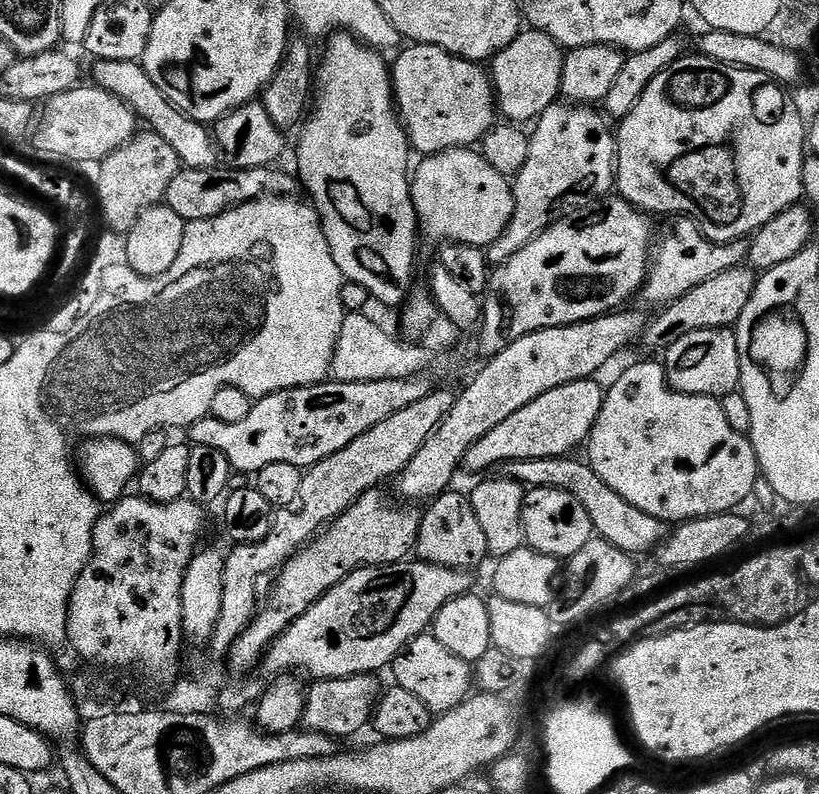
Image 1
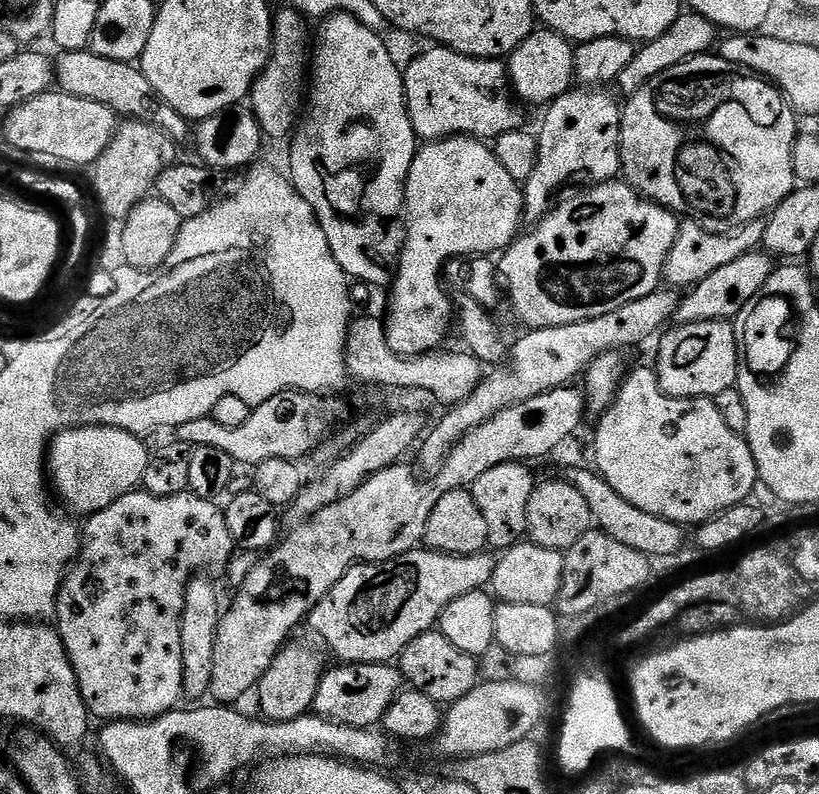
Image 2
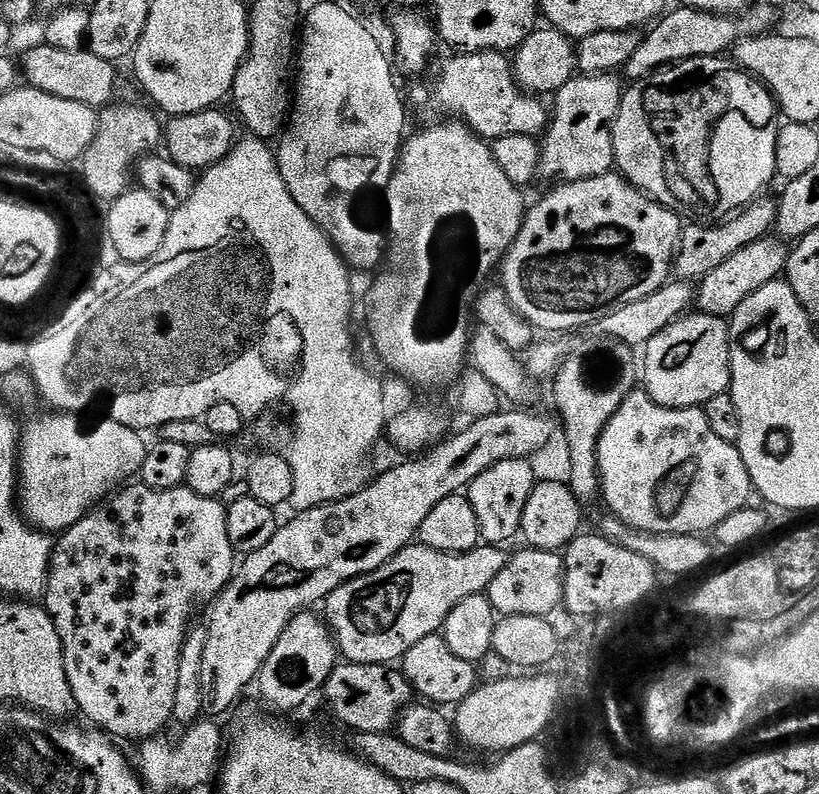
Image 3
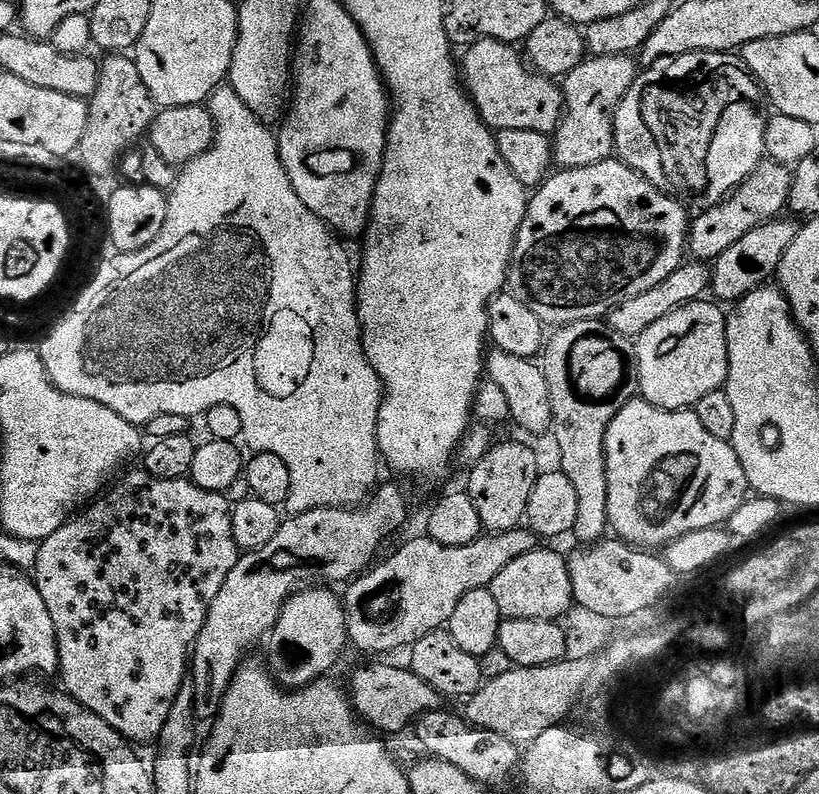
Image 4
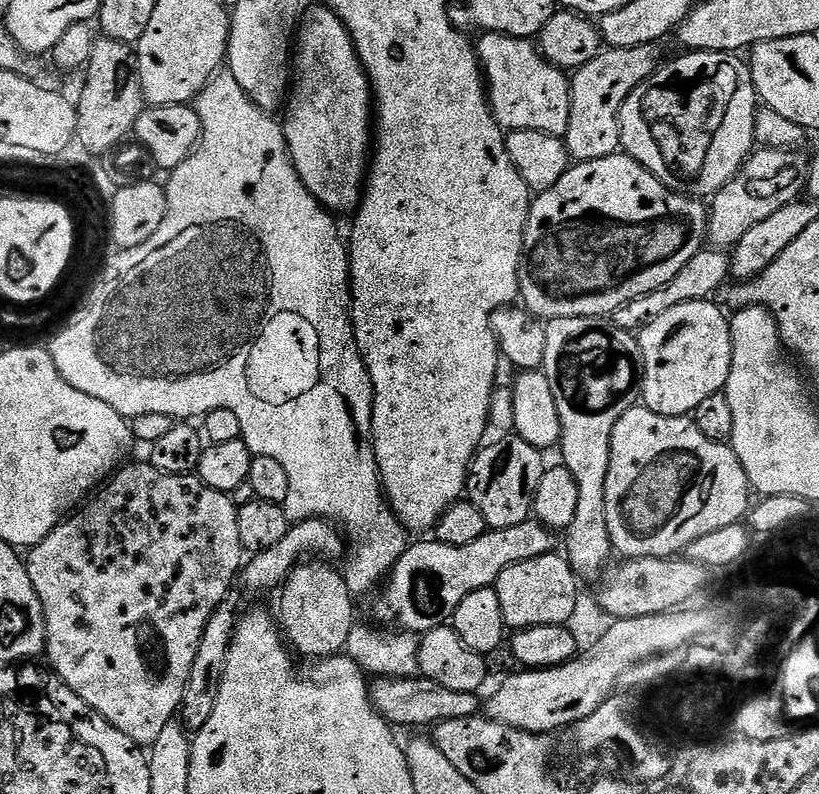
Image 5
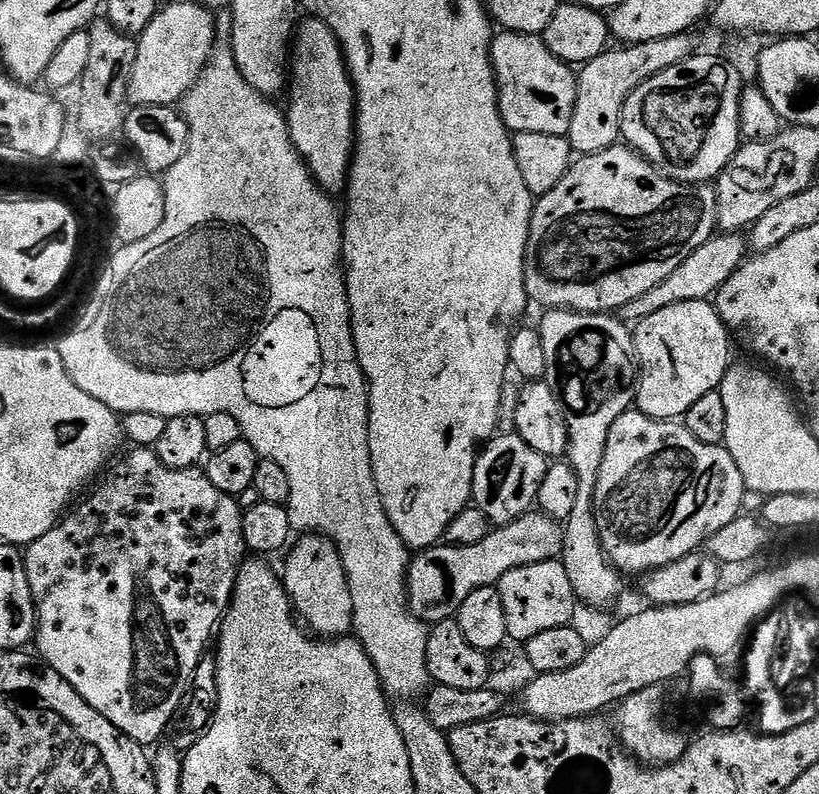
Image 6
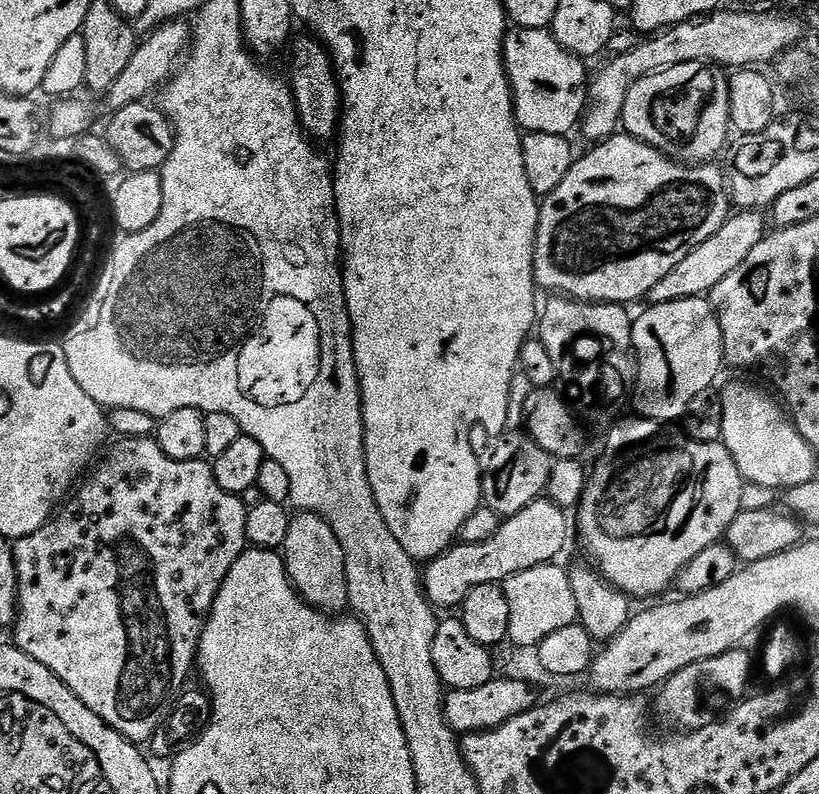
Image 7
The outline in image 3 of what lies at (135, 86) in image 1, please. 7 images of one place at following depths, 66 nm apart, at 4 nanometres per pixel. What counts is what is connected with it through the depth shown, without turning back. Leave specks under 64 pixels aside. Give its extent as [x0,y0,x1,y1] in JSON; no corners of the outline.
[22,42,117,110]

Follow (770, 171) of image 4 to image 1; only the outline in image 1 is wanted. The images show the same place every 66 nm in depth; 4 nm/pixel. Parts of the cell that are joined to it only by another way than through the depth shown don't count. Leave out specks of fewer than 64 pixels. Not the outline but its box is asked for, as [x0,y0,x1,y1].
[642,218,748,306]

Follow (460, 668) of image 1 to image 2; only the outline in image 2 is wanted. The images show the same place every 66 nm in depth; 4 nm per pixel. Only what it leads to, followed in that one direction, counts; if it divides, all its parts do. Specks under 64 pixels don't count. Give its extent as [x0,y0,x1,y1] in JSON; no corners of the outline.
[398,630,478,706]

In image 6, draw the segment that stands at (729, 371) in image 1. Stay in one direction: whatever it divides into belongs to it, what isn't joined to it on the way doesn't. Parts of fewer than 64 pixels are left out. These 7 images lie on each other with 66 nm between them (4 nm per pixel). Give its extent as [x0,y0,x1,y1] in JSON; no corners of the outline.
[634,300,729,420]

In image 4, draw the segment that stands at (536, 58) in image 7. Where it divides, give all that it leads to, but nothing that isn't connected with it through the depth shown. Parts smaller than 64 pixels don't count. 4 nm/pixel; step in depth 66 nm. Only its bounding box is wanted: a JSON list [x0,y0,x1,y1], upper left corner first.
[462,39,564,137]

